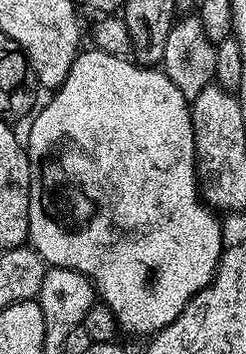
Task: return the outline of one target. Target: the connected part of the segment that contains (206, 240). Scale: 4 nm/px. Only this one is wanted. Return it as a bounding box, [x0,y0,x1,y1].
[26,46,225,334]

